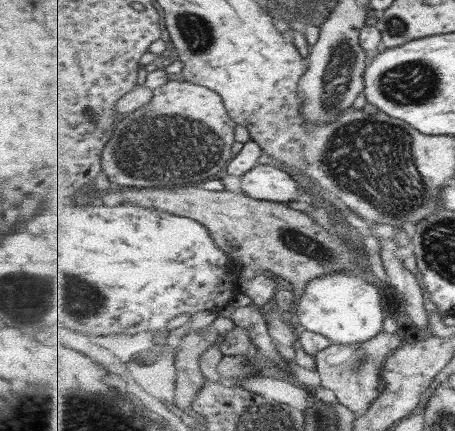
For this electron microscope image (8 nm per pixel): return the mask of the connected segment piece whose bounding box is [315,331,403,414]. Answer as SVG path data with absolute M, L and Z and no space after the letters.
M385 331L364 343L347 345L333 342L330 347L315 356L317 370L323 380L322 385L331 388L339 402L348 405L359 414L365 414L380 397L380 380L383 380L386 358L402 346L402 337L397 333Z

